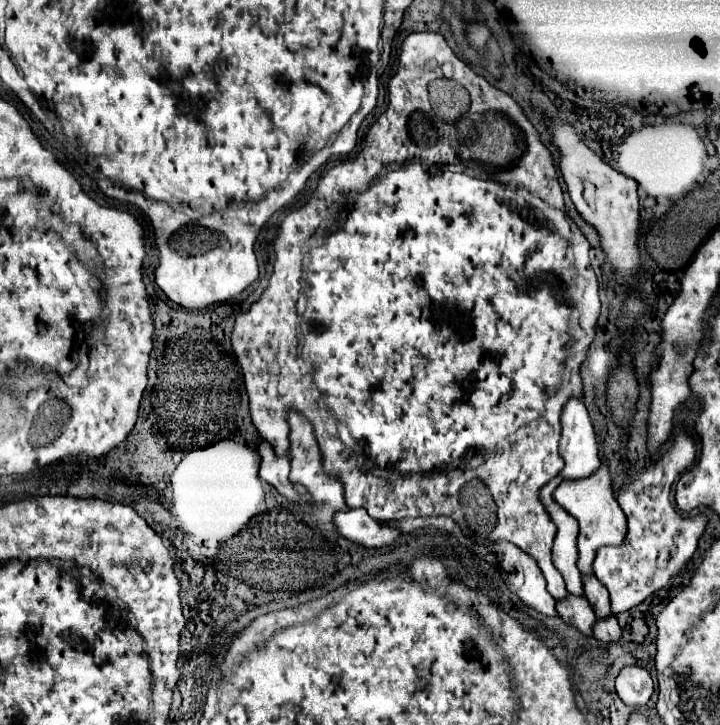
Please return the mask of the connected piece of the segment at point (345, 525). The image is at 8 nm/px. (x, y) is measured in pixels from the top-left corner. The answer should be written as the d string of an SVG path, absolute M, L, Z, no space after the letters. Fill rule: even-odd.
M350 509L334 515L334 523L346 539L360 543L368 549L390 545L400 533L390 527L380 527L364 509Z

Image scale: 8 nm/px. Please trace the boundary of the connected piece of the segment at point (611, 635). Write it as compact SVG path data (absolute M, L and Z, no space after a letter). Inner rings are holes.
M608 615L608 617L598 619L598 621L594 623L592 631L594 631L594 637L596 637L596 639L606 641L606 643L608 643L608 641L616 641L616 639L620 639L620 635L622 635L620 625L618 625L618 621L616 621L614 615Z

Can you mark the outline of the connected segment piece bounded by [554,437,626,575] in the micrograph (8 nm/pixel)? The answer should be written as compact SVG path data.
M598 437L598 447L600 447L600 471L596 471L590 477L576 479L576 481L562 481L556 491L554 491L554 501L560 503L580 525L580 535L578 535L578 569L582 575L592 573L592 561L594 555L600 547L604 545L620 545L626 535L626 517L614 497L612 491L612 475L610 475L610 465L604 457L604 441Z

